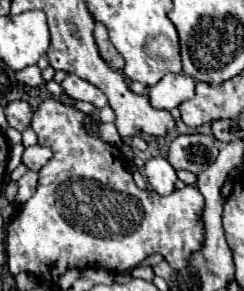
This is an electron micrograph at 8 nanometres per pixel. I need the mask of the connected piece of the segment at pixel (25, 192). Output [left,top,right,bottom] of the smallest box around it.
[16,170,38,204]

